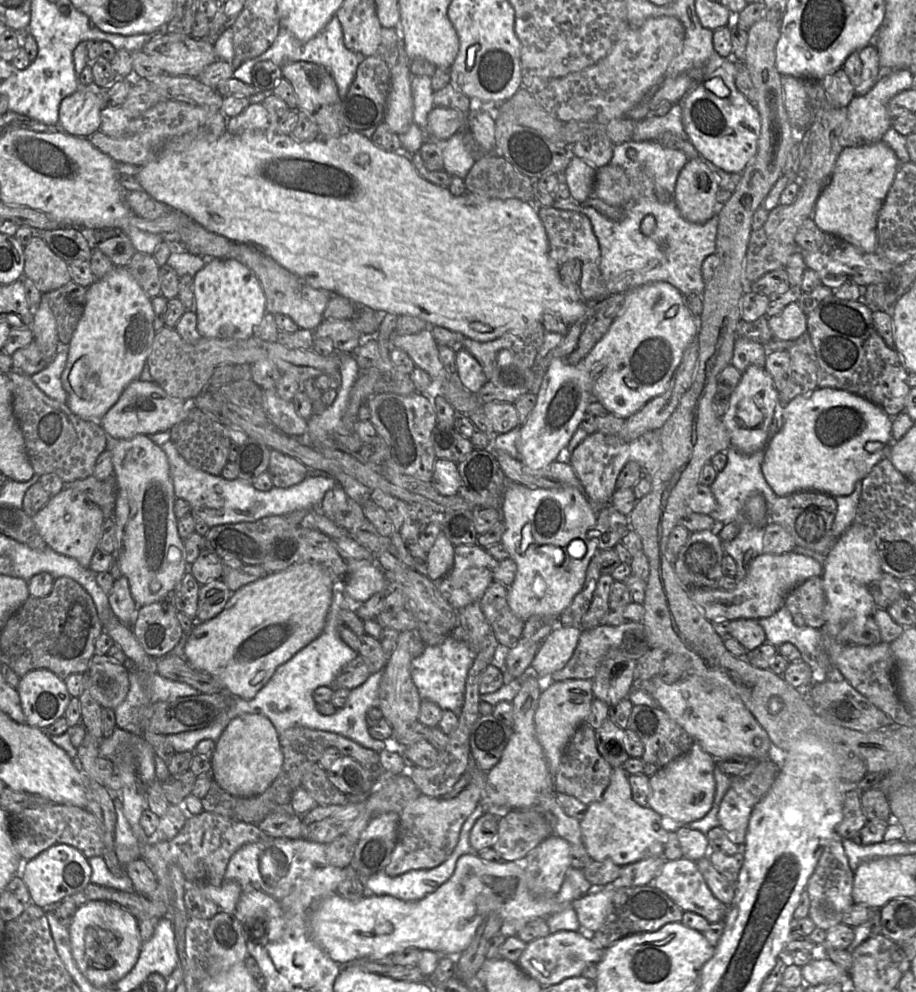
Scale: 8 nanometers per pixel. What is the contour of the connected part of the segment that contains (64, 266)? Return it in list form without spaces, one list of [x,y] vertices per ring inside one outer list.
[[[34,234],[30,241],[24,246],[24,256],[24,275],[33,280],[42,294],[56,290],[72,281],[68,263],[58,257],[47,246],[39,234]]]

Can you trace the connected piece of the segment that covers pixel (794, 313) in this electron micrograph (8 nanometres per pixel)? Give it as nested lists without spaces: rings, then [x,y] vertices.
[[[792,302],[780,314],[769,317],[768,325],[774,339],[795,341],[807,332],[807,315],[798,302]]]

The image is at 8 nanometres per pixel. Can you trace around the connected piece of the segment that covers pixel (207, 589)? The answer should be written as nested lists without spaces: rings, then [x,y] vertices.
[[[221,579],[201,585],[196,613],[198,622],[205,622],[217,616],[224,609],[232,594],[233,592]]]

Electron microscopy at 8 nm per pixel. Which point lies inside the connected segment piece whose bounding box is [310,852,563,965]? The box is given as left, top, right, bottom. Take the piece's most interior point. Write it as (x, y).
(445, 921)

